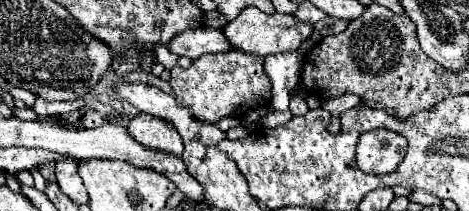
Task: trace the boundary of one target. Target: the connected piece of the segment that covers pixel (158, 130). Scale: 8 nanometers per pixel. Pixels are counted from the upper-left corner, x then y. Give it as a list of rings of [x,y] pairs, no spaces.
[[[138,113],[130,123],[128,123],[128,133],[130,137],[154,151],[162,151],[162,153],[172,153],[172,155],[182,155],[184,145],[180,135],[174,131],[174,127],[170,123],[164,123],[162,119],[154,119],[152,115],[146,113]]]

